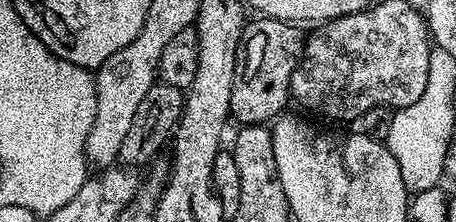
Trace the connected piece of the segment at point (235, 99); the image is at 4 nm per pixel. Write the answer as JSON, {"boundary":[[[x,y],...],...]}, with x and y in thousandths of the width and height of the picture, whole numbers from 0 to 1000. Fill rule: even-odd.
{"boundary":[[[564,77],[537,131],[520,270],[520,342],[507,401],[504,523],[529,563],[581,563],[605,541],[638,464],[634,387],[660,234],[669,225],[662,126],[618,86]]]}

